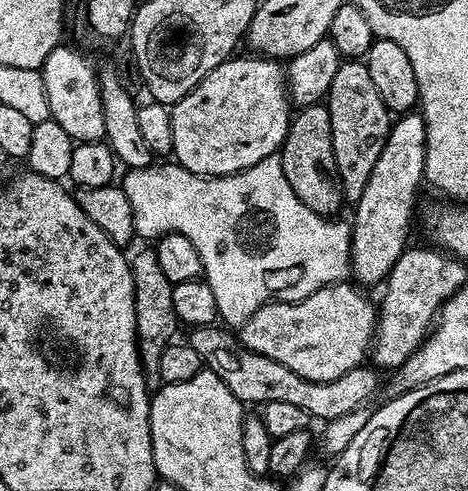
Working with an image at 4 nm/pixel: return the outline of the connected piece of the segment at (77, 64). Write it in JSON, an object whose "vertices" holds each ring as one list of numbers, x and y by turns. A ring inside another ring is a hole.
{"vertices":[[59,46,47,54,47,58,41,63,39,69,43,78,43,86,47,86,47,102,49,103,49,114,52,120,59,122,67,134,75,142,82,140,100,140,104,141,105,127,103,126,103,102,101,101,101,81,99,79,98,69,93,69,93,64,81,52,76,52,73,48]]}

